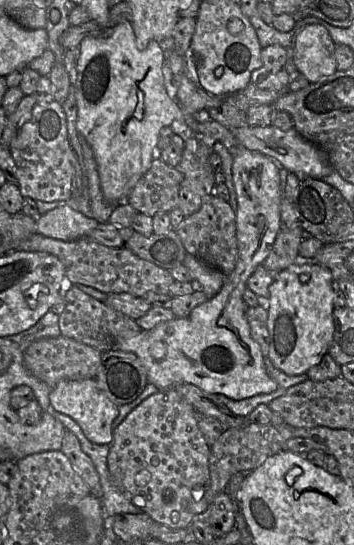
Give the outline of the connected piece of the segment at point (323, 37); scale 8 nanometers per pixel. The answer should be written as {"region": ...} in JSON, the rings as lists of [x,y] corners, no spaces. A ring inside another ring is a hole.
{"region":[[[319,24],[304,26],[294,39],[294,63],[310,83],[337,71],[335,43]]]}

